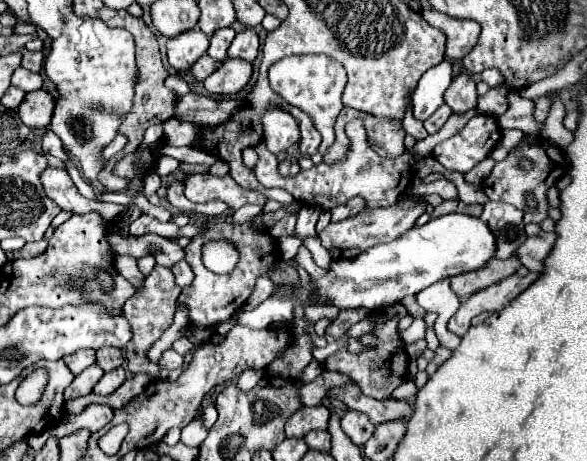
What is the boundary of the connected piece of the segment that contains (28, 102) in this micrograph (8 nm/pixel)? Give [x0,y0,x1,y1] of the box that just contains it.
[17,89,55,127]

